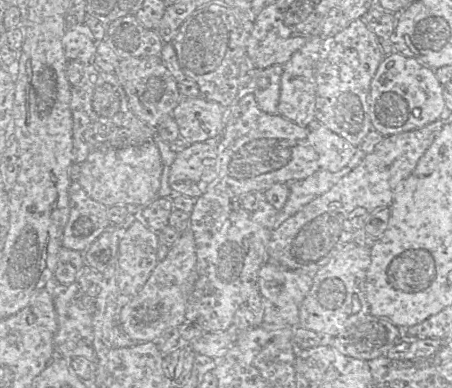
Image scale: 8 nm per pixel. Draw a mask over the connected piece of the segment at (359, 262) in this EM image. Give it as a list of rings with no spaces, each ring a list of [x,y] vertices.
[[[351,241],[313,275],[313,285],[300,305],[300,326],[313,330],[325,338],[331,338],[341,335],[354,326],[359,325],[364,317],[371,314],[370,306],[365,296],[367,271],[371,264],[370,249]]]

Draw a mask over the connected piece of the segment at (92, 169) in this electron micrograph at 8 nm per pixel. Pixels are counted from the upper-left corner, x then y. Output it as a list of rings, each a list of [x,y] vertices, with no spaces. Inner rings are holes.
[[[154,140],[124,148],[99,148],[81,163],[78,182],[93,200],[112,207],[136,204],[145,206],[158,198],[162,159]]]

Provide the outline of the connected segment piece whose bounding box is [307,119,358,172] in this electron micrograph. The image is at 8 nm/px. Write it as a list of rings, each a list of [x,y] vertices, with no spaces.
[[[314,119],[307,128],[310,142],[318,154],[320,169],[330,172],[340,171],[358,150],[358,147],[330,130],[317,119]]]

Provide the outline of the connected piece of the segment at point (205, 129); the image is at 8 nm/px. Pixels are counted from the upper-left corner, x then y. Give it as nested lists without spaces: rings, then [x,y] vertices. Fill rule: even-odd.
[[[202,96],[181,97],[172,116],[189,144],[216,141],[223,132],[223,106]]]

